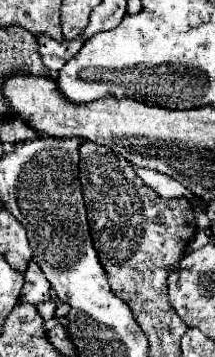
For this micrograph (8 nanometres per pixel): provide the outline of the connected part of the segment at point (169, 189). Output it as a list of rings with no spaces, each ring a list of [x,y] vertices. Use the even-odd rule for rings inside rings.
[[[133,164],[131,167],[135,171],[135,174],[149,186],[153,188],[157,194],[163,194],[163,198],[187,198],[187,200],[193,200],[193,194],[187,192],[185,186],[181,186],[177,180],[165,176],[160,172],[151,172],[151,170],[145,168],[139,168]]]

